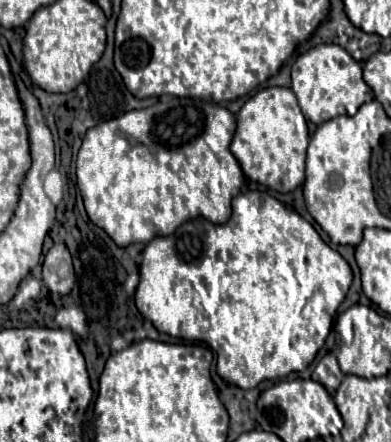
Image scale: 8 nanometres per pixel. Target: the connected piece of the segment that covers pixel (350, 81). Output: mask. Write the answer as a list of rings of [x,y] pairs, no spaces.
[[[317,45],[307,53],[299,55],[291,69],[293,93],[299,99],[299,107],[307,121],[319,125],[337,115],[355,115],[357,109],[373,99],[371,87],[361,77],[361,65],[339,45]]]

